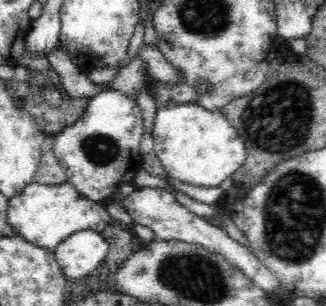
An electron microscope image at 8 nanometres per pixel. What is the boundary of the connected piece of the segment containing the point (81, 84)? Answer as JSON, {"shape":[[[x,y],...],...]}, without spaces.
{"shape":[[[59,45],[48,55],[51,67],[60,75],[60,85],[68,98],[79,99],[82,97],[96,96],[105,92],[110,87],[109,83],[94,84],[87,77],[87,71],[65,53]]]}

